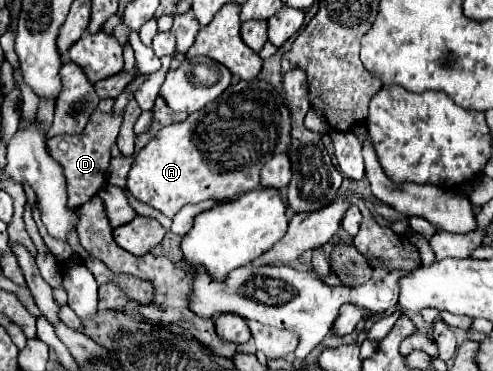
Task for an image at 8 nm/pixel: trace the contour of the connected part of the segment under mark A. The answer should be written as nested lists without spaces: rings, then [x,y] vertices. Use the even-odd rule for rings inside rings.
[[[240,80],[184,122],[158,130],[134,158],[126,186],[136,200],[174,218],[186,204],[210,198],[228,202],[256,190],[260,168],[274,154],[288,150],[288,138],[290,114],[282,96],[256,80]]]

